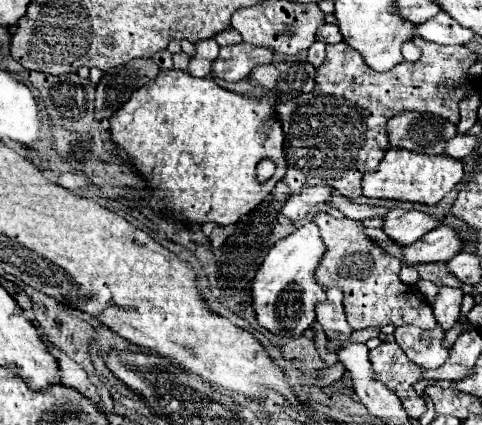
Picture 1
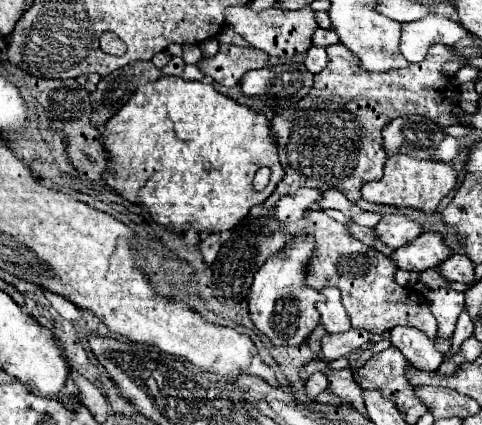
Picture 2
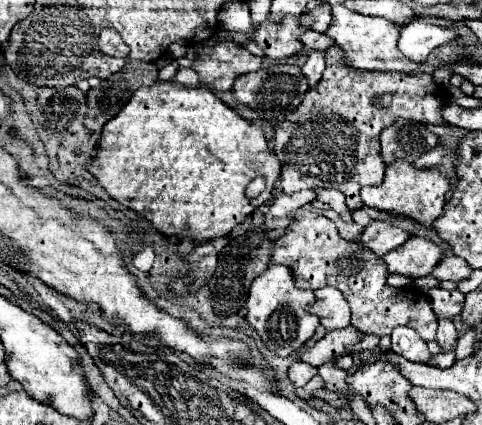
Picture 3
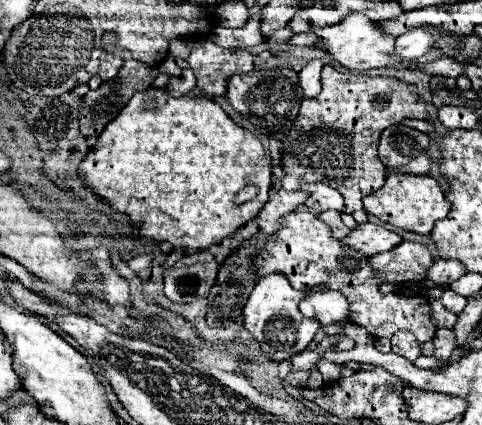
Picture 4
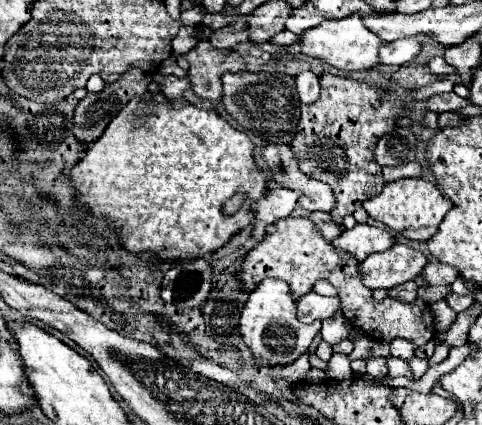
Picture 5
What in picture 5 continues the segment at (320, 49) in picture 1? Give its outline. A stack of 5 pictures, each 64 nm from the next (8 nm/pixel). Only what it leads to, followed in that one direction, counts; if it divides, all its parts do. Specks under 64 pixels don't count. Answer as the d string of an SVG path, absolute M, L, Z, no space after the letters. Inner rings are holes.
M302 72L296 76L296 90L298 96L304 104L314 102L318 98L320 92L320 84L318 84L318 76L314 76L312 72Z

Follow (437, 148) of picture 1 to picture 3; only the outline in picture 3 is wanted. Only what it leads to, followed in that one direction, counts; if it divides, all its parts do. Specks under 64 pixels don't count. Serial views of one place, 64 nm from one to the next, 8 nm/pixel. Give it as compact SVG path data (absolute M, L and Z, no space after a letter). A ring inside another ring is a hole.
M396 120L392 126L382 130L380 142L380 156L384 164L392 164L396 160L412 162L420 158L424 152L436 146L438 138L414 120Z

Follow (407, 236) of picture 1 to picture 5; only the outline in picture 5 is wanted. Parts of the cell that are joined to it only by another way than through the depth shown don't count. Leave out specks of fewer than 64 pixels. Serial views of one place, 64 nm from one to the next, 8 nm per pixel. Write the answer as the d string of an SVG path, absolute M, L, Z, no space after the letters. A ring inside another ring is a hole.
M356 224L352 230L344 230L338 238L334 238L332 246L352 254L356 260L362 262L374 252L384 252L392 248L394 238L386 230L368 224Z

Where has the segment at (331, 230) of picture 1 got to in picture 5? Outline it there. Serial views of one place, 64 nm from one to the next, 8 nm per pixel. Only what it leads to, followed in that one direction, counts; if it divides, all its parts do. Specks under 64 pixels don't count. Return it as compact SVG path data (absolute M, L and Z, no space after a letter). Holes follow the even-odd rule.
M290 216L266 228L264 240L244 256L238 270L238 280L242 284L242 290L252 292L264 278L278 278L288 282L294 298L300 298L312 290L312 284L316 280L326 278L338 290L338 296L342 300L342 314L356 330L382 342L392 342L396 338L412 340L416 346L430 342L436 334L430 306L422 300L398 302L394 298L384 298L376 302L372 298L372 292L360 282L358 266L360 262L354 256L350 256L348 252L338 252L328 240L324 240L308 218Z

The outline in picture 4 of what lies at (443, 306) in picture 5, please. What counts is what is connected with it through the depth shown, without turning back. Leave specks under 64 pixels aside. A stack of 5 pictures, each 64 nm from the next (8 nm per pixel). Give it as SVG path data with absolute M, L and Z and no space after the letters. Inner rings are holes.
M438 300L430 302L431 314L437 328L454 327L457 316L451 311L446 310L442 303Z

